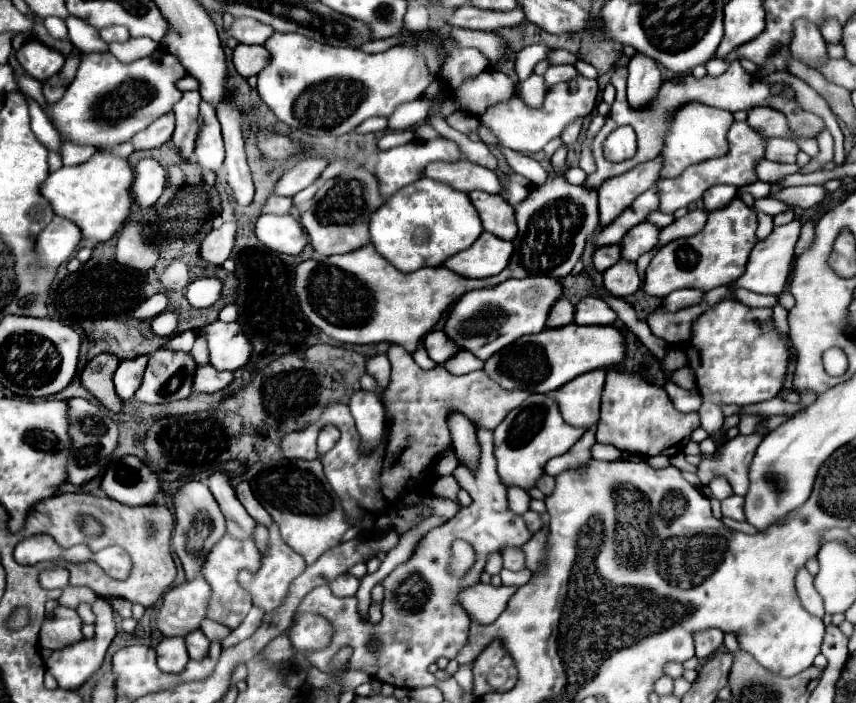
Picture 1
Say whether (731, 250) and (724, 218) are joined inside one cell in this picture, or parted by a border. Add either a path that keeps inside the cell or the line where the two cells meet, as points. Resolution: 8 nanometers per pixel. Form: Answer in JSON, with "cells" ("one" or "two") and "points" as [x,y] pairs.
{"cells":"one","points":[[723,235]]}

